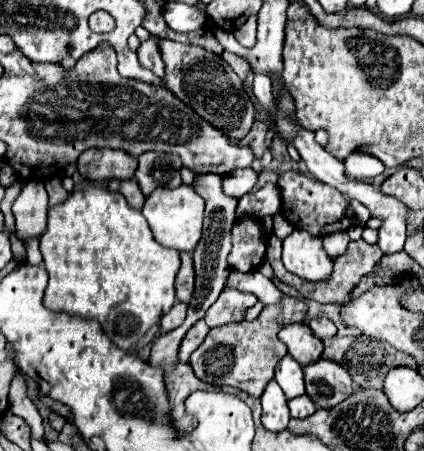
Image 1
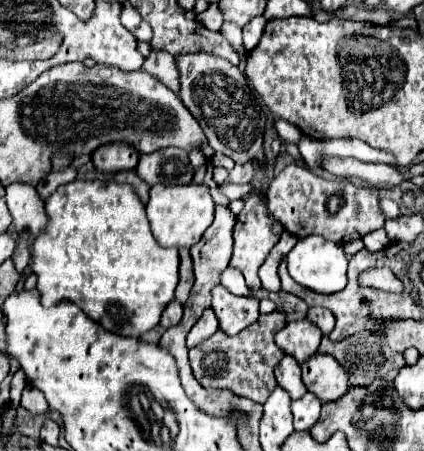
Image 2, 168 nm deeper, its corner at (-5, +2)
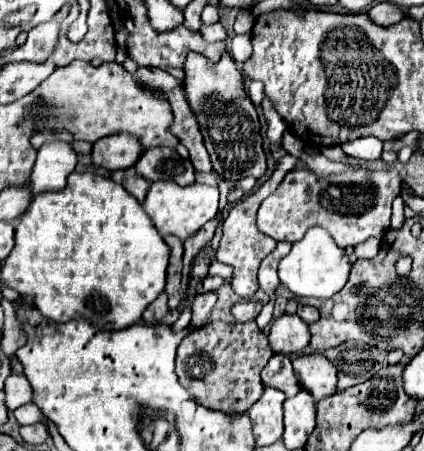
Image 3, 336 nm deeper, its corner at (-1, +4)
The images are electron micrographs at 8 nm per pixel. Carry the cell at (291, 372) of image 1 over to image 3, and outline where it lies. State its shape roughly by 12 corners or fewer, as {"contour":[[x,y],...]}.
{"contour":[[273,354],[261,372],[263,386],[285,396],[301,390],[285,354]]}

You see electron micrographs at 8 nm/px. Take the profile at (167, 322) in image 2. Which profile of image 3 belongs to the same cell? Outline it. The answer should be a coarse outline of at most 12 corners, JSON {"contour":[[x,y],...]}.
{"contour":[[161,294],[145,308],[143,320],[157,324],[167,312],[167,296]]}

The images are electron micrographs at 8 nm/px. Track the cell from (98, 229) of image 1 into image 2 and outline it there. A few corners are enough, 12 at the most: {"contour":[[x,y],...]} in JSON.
{"contour":[[73,180],[33,242],[41,302],[155,328],[179,252],[129,184]]}

